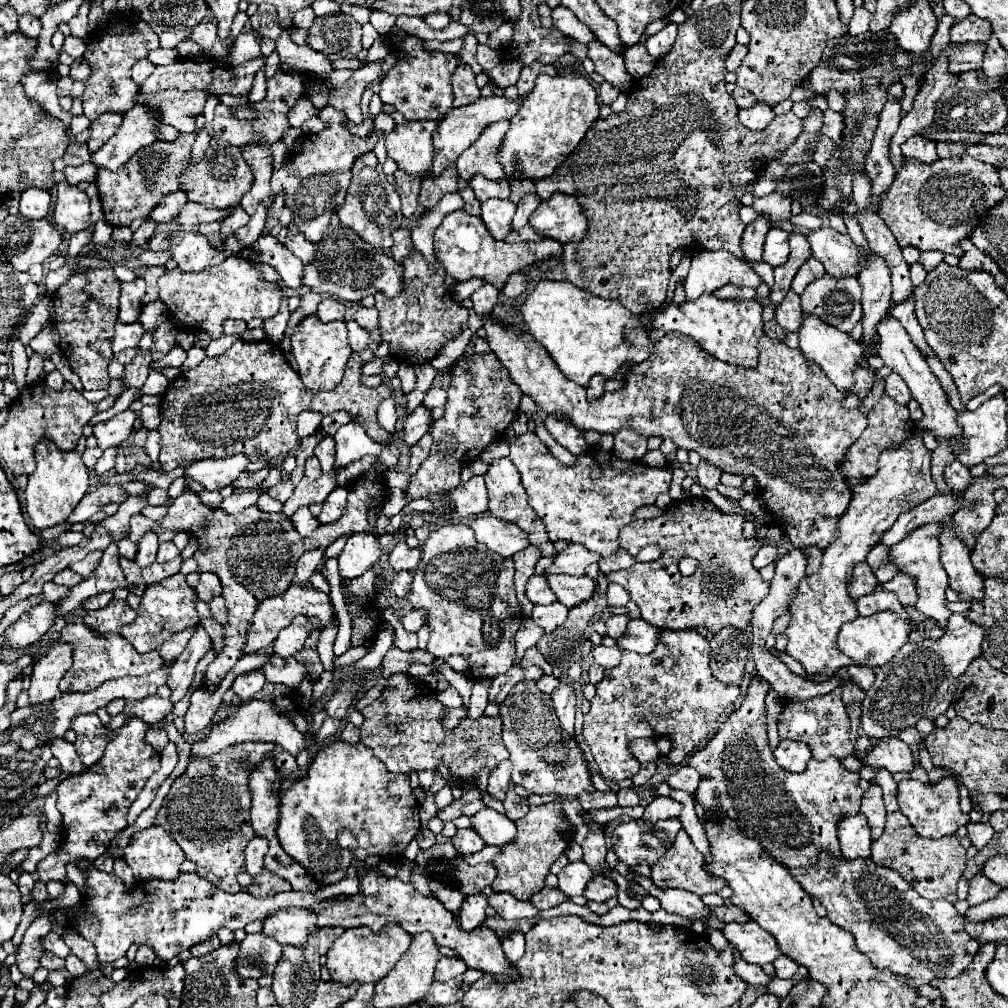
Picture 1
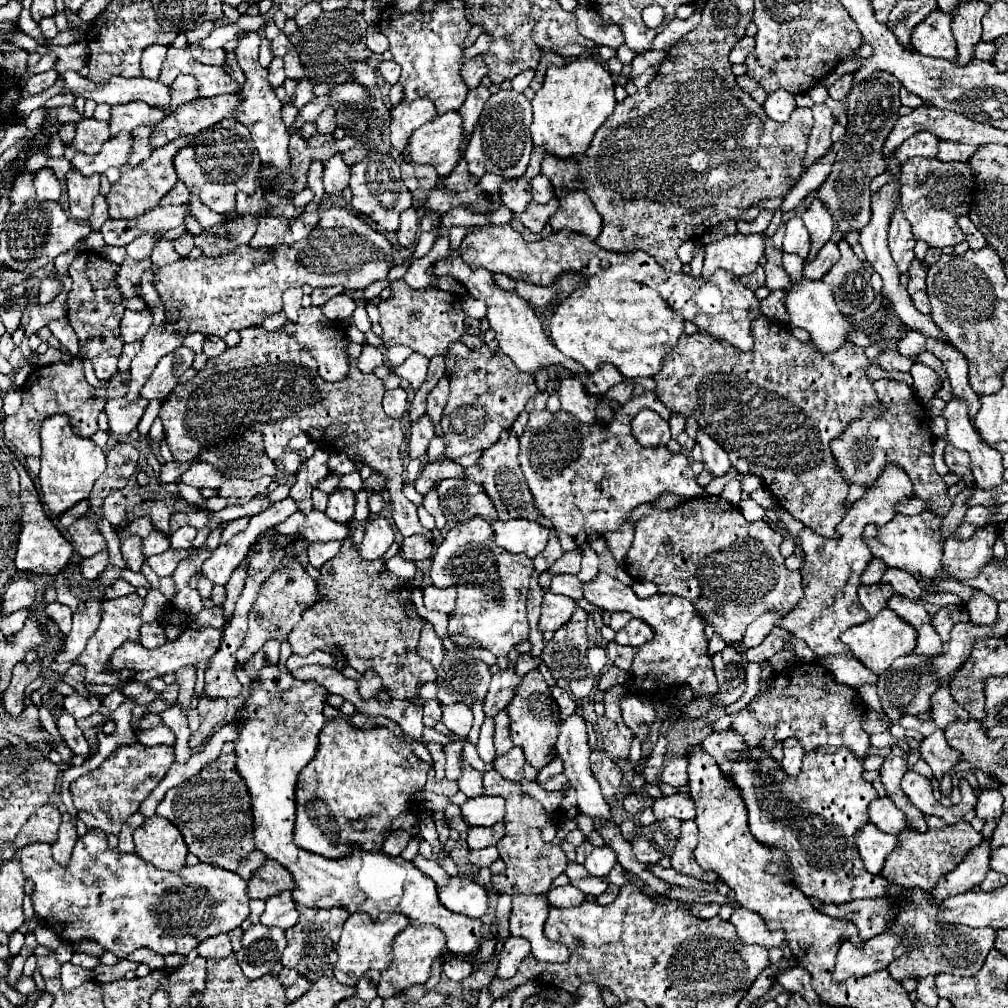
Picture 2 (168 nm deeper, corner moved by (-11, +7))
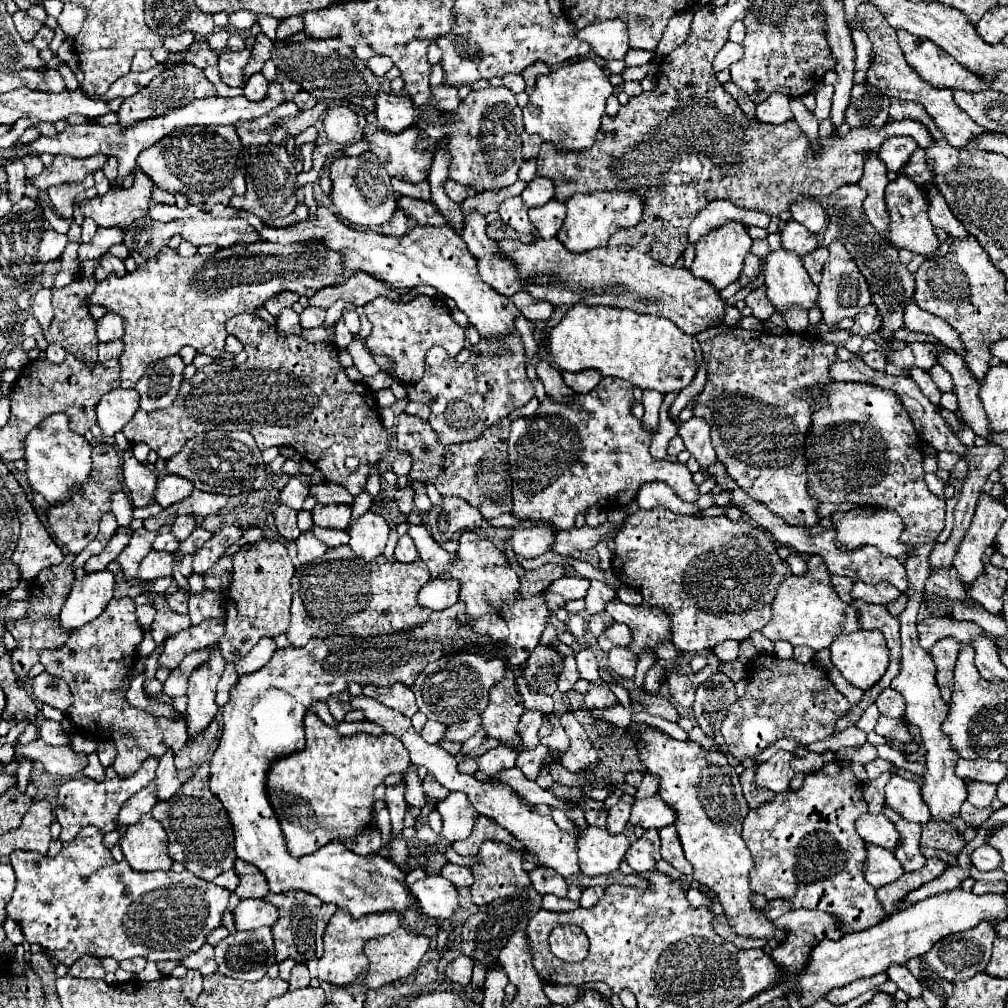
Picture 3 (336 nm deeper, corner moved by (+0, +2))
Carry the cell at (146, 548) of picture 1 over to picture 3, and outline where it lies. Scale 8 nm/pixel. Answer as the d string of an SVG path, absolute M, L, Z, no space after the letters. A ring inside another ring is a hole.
M131 450L123 454L123 478L135 508L145 508L155 502L157 476L145 464L141 464Z

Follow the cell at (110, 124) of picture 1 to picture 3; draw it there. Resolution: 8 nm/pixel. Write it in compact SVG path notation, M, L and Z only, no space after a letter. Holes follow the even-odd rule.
M181 64L181 66L171 68L171 70L165 70L163 74L159 74L157 78L153 78L147 88L143 88L137 94L125 98L123 104L121 104L121 108L119 108L119 112L117 112L117 118L119 118L117 124L121 128L127 128L127 126L133 126L139 120L159 116L165 110L181 108L181 106L189 104L191 100L211 98L211 96L217 96L217 94L215 94L213 84L203 76L203 70L197 68L197 66L193 66L193 64Z

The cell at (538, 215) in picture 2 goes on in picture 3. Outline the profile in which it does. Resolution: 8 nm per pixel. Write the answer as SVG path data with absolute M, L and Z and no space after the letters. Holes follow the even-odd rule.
M551 200L539 208L529 208L529 220L539 238L553 238L565 218L565 204Z

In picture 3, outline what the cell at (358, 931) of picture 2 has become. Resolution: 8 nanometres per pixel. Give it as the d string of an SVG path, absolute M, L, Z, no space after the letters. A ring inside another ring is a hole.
M337 910L325 930L323 942L325 942L325 954L319 958L319 980L329 982L333 986L343 986L343 984L351 984L357 974L361 974L363 970L369 968L369 958L363 952L363 946L377 936L383 934L391 934L393 930L399 928L397 922L397 914L367 914L365 918L353 920L349 914L345 914L343 910Z

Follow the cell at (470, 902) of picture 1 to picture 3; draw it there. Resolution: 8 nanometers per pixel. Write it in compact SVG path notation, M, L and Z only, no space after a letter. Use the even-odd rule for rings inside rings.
M439 874L417 880L411 884L411 892L419 900L421 912L431 918L447 920L459 910L459 890Z

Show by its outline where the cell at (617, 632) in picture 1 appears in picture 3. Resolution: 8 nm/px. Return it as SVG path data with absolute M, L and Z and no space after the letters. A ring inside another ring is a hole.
M597 614L597 616L591 616L591 618L589 618L587 628L589 628L589 632L597 638L597 636L601 636L603 630L607 630L611 624L613 624L613 618L609 618L609 616L605 616L605 614Z

